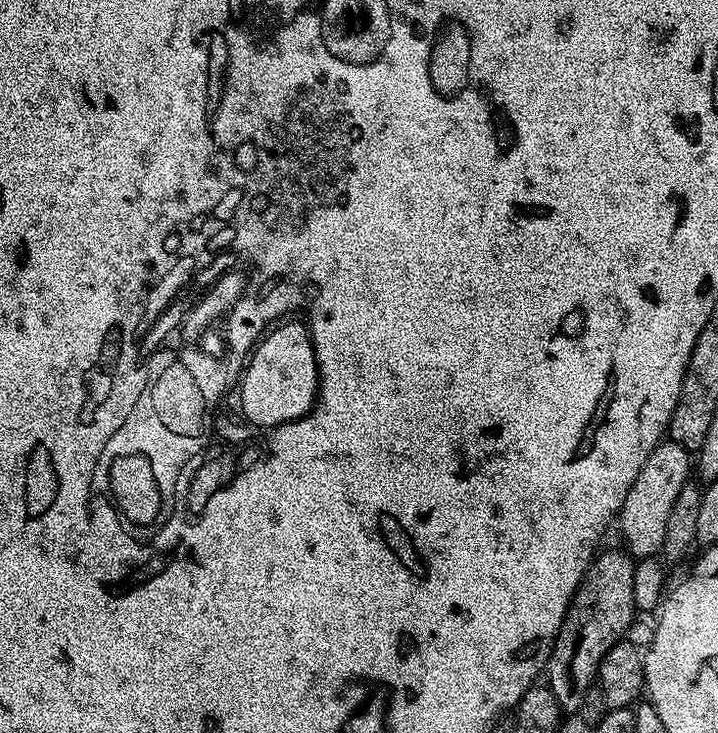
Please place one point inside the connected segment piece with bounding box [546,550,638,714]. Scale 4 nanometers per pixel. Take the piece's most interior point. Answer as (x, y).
(603, 606)

